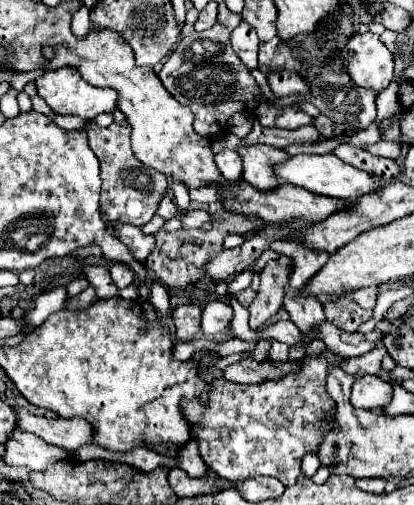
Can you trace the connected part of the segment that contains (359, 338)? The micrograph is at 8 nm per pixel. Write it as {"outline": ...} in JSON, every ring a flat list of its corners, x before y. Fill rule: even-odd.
{"outline":[[327,323,319,333,319,339,325,341,327,349,333,351,333,355,339,355,339,357,359,357,371,349,375,349,385,333,379,331,379,329,373,329,369,333,343,333,341,329,333,327,331,323]]}

